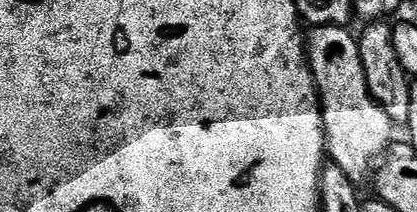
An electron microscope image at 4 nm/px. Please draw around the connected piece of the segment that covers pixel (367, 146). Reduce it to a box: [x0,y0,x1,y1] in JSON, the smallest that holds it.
[306,24,394,186]

